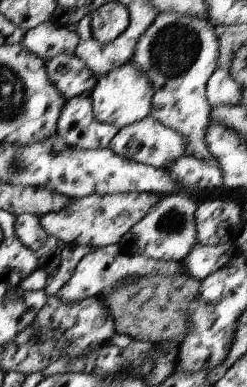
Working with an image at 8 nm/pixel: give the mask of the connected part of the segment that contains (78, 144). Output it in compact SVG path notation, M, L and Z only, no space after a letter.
M76 96L62 108L56 135L73 148L95 150L108 148L118 130L115 125L99 122L94 117L90 97Z

